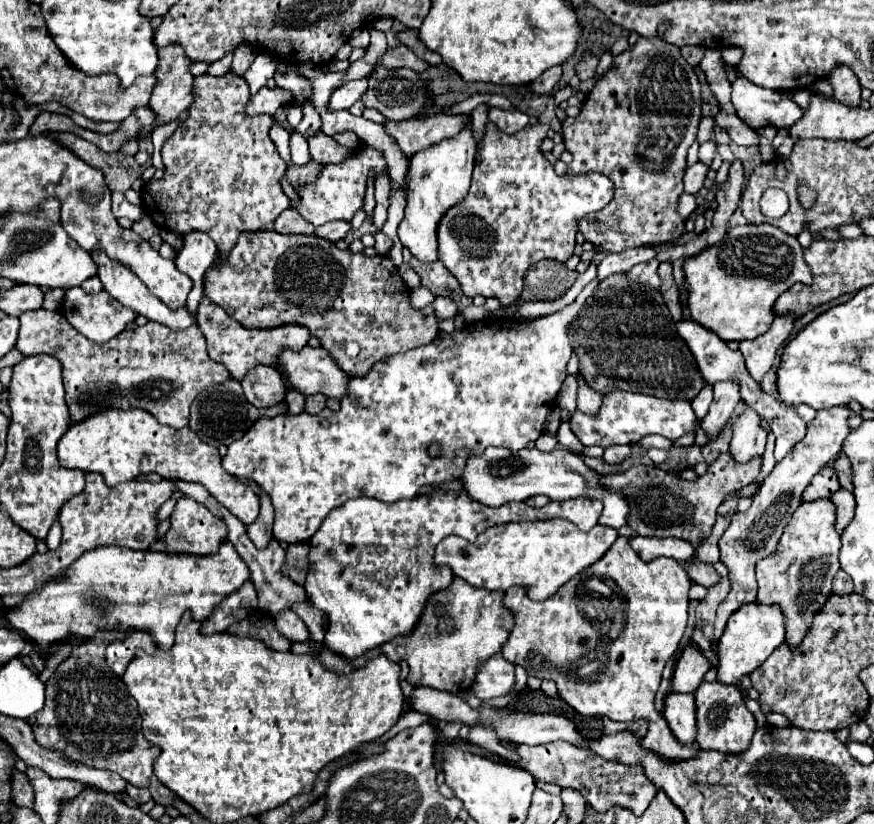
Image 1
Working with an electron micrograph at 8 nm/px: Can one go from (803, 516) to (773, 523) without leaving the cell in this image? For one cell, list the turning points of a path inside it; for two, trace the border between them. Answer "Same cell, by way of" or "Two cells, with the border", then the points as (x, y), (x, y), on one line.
Two cells, with the border (755, 575), (756, 563), (760, 559), (775, 553), (778, 541), (782, 537), (785, 528), (790, 524), (794, 511), (803, 502)

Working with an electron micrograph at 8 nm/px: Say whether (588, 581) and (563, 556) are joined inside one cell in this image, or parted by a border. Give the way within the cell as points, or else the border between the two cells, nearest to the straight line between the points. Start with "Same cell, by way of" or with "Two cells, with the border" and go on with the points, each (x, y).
Two cells, with the border (564, 585), (571, 581), (572, 577), (579, 576), (581, 572), (584, 572), (584, 569), (591, 568), (593, 564), (596, 564), (596, 561)

